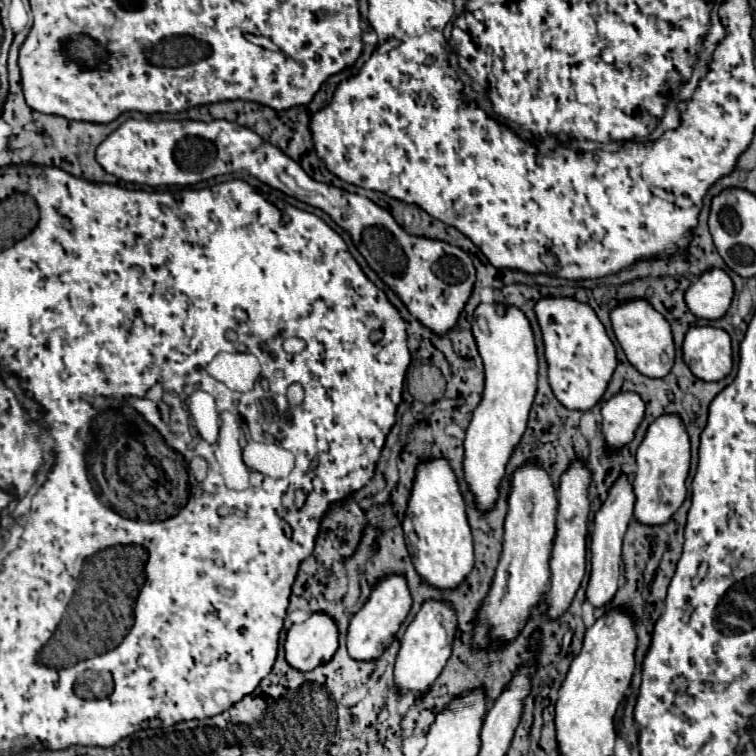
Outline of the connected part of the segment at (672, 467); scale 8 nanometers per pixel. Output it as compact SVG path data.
M663 414L659 416L649 428L647 434L637 448L637 474L633 478L633 492L637 496L635 500L635 520L641 520L643 524L665 524L669 516L677 512L677 508L683 504L687 490L685 490L685 480L689 474L689 458L691 458L691 444L689 444L689 434L687 428L681 420L679 414Z

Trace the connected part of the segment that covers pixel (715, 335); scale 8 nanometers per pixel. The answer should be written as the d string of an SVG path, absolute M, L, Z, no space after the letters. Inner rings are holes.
M713 326L689 328L683 340L683 360L699 380L725 378L733 366L729 334Z

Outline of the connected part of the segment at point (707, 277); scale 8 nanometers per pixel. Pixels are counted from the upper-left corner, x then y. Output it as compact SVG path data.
M721 268L705 270L685 292L689 310L705 320L721 318L733 300L733 282Z

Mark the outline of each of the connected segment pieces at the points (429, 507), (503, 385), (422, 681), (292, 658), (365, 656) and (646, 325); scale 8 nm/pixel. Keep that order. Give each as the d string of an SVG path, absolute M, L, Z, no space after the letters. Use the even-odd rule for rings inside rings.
M447 458L421 460L415 470L411 496L405 510L403 532L407 550L423 580L437 588L455 588L473 568L473 544L467 524L465 500Z
M499 302L491 304L479 304L473 314L473 336L479 348L479 354L485 364L485 390L481 396L479 406L473 410L473 418L465 430L465 478L471 486L471 492L475 494L477 506L481 510L491 508L493 500L497 500L497 486L505 474L505 464L517 446L521 434L527 428L529 410L533 404L535 388L537 388L537 348L535 348L535 336L531 330L531 324L527 316L517 306L501 306Z
M425 600L413 622L407 626L395 662L395 684L401 694L419 694L433 684L451 656L451 644L457 632L457 614L445 600Z
M313 612L305 622L295 624L287 630L285 638L285 656L287 662L301 670L313 670L319 664L331 660L337 650L337 624L325 612Z
M389 574L377 578L367 602L361 606L361 610L353 616L349 624L349 634L347 634L349 656L353 656L355 660L375 660L391 644L401 622L409 614L409 608L411 608L411 594L403 574Z
M629 298L623 304L615 306L611 310L611 322L613 322L613 332L617 342L621 344L627 360L645 376L649 378L663 378L675 358L673 350L673 336L669 322L649 304L645 298Z

